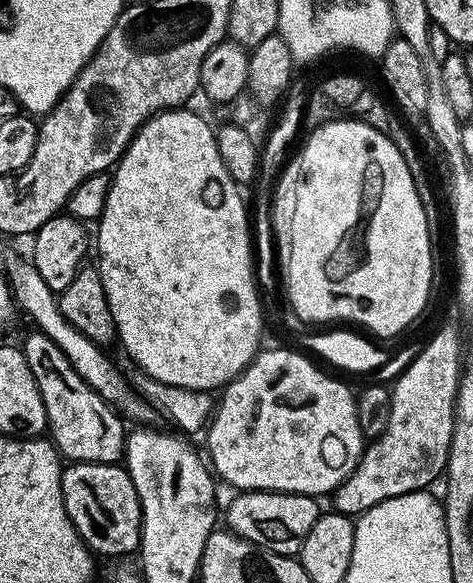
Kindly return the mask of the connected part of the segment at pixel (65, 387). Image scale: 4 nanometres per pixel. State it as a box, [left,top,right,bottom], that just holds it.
[20,332,127,463]

